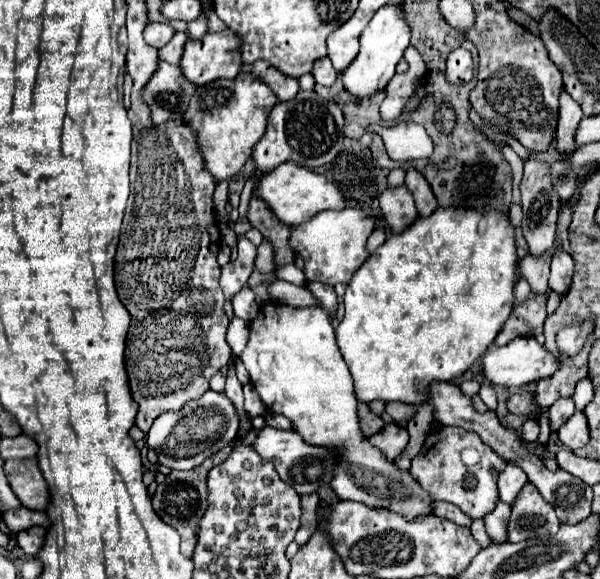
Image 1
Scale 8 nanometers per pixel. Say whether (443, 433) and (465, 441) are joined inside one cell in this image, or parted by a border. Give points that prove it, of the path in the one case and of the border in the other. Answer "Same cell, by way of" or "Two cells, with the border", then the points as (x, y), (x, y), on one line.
Same cell, by way of (462, 444)

